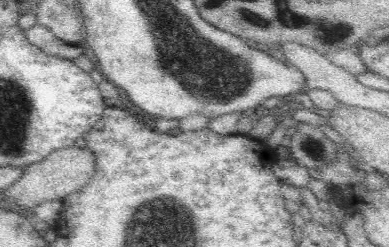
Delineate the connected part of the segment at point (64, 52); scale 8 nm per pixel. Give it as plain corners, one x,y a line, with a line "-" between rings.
35,24
25,30
25,39
44,53
57,58
73,60
88,52
84,44
72,45
57,39
46,27

